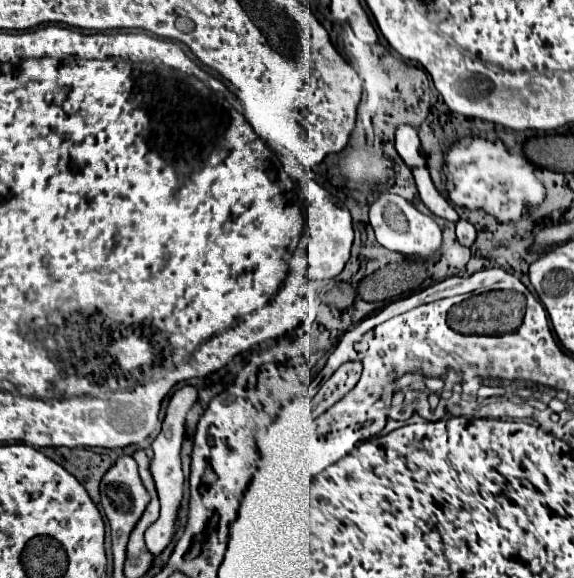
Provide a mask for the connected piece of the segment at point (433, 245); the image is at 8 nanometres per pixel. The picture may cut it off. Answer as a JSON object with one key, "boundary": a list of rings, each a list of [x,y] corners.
{"boundary":[[[381,193],[373,203],[371,203],[371,211],[369,211],[369,223],[375,231],[377,241],[391,251],[403,253],[403,255],[419,255],[419,257],[429,257],[433,255],[439,245],[441,245],[441,229],[435,223],[433,217],[423,215],[421,211],[417,211],[417,207],[399,197],[399,195],[391,195],[391,193]]]}

